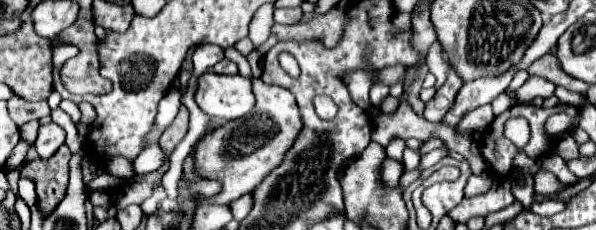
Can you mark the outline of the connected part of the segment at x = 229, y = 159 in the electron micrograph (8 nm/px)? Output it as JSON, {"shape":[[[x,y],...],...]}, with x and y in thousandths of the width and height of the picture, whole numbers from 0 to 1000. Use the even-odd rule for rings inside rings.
{"shape":[[[423,339],[423,374],[430,417],[426,487],[359,557],[326,643],[326,757],[372,800],[372,826],[356,861],[339,861],[339,887],[383,887],[423,835],[453,739],[473,704],[480,643],[487,643],[507,557],[503,487],[487,400],[473,400],[470,374],[443,365],[436,339]]]}

